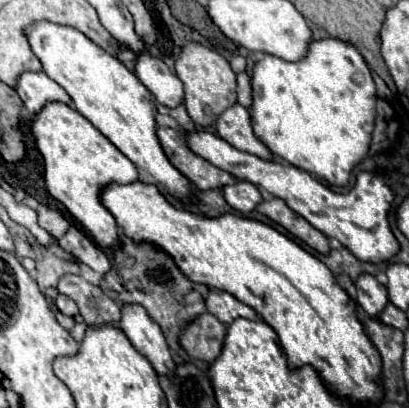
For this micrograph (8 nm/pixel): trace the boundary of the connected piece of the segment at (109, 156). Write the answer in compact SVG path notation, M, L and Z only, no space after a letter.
M47 103L37 119L33 119L31 131L45 161L47 191L67 207L99 247L117 249L121 245L121 231L115 217L103 207L101 193L111 183L135 183L139 179L137 167L99 129L65 103Z

